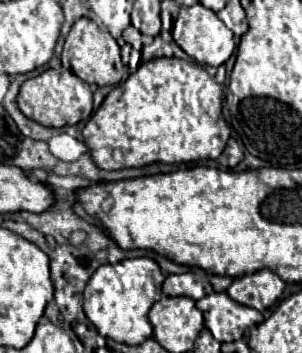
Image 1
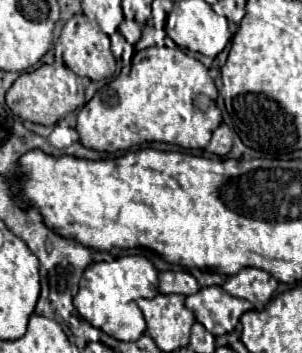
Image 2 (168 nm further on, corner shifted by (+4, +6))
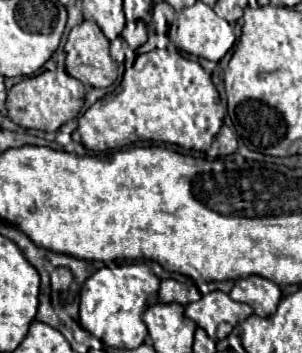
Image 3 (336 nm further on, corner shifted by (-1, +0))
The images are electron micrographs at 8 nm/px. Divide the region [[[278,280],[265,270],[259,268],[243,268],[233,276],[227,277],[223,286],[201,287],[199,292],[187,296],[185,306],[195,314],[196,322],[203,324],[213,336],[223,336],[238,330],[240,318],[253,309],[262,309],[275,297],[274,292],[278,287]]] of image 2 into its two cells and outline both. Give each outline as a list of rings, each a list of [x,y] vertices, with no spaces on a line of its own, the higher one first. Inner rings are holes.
[[[248,267],[227,277],[222,287],[231,296],[248,300],[254,309],[260,310],[275,297],[274,292],[278,282],[265,270]]]
[[[218,285],[201,287],[199,292],[186,297],[185,306],[193,311],[196,322],[203,324],[203,327],[216,337],[238,330],[241,316],[243,316],[245,312],[254,309],[251,302],[243,300],[243,298],[231,296],[231,294],[225,292],[222,286]]]

